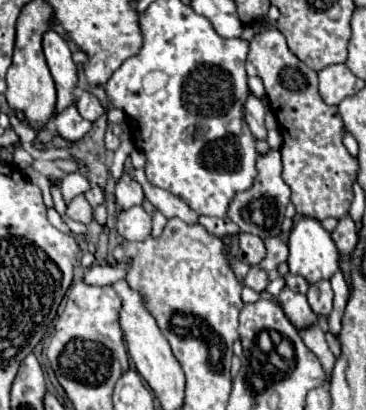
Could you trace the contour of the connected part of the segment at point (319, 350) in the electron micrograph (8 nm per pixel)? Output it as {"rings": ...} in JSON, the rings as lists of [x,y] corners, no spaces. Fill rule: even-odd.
{"rings":[[[318,323],[306,327],[306,329],[298,329],[298,335],[302,337],[304,345],[320,359],[324,371],[326,371],[326,385],[330,383],[330,377],[332,377],[332,367],[336,363],[336,357],[334,353],[330,351],[328,343],[326,343],[326,337],[324,337],[324,331],[318,327]]]}

